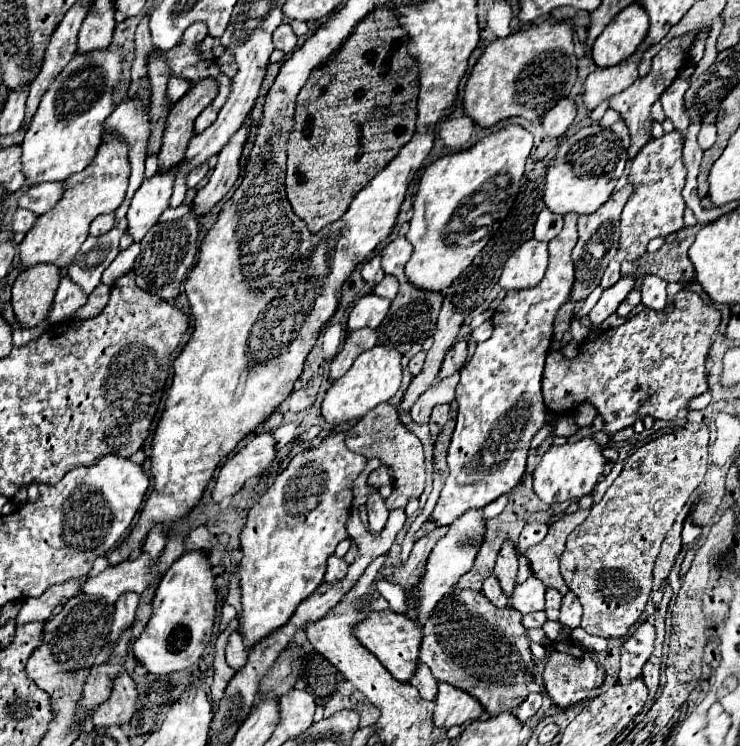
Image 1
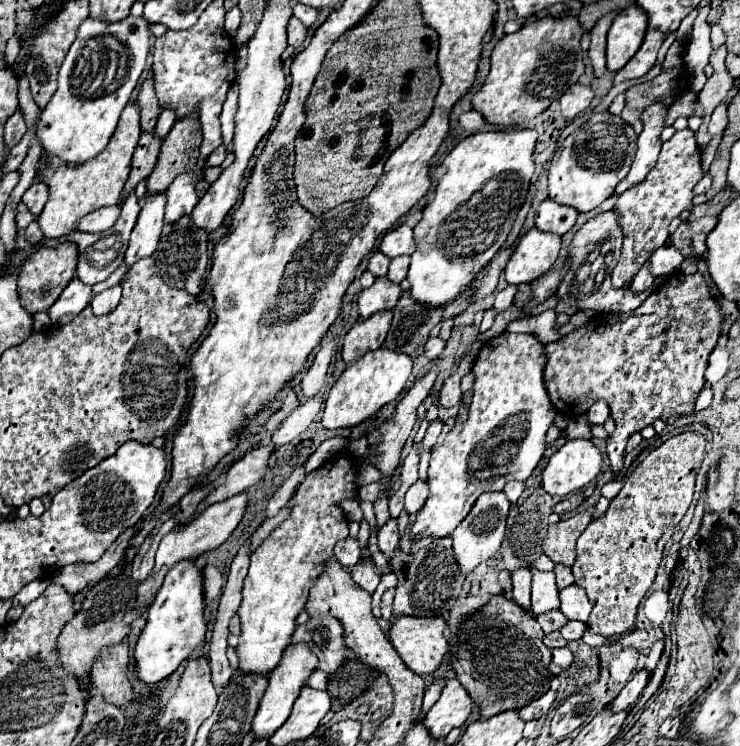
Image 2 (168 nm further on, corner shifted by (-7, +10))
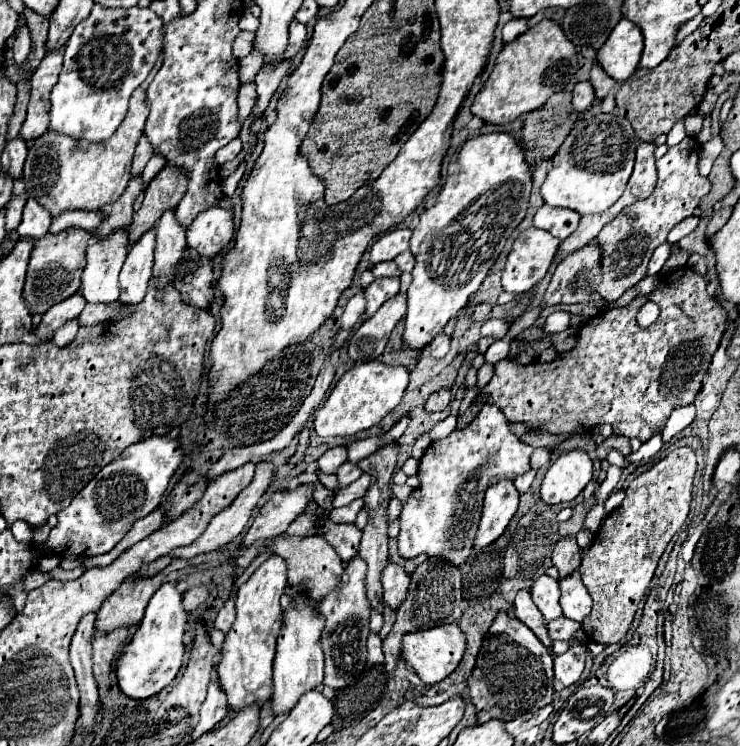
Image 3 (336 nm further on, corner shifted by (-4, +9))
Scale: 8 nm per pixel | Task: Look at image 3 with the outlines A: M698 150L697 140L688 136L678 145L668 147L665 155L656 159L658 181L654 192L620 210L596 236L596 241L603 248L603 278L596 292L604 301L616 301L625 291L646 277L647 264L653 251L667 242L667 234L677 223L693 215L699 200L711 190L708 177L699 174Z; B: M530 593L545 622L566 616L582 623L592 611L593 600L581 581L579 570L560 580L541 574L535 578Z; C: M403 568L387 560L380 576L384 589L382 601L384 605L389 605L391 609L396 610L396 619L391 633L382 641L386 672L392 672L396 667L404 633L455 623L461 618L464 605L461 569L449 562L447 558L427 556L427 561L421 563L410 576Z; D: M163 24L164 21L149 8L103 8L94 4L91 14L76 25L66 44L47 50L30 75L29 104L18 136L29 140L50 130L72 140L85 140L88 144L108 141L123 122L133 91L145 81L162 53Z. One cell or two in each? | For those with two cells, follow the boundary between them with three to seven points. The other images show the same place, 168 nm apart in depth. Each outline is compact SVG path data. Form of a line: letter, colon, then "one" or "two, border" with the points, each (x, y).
A: one
B: two, border (559, 580), (558, 602), (562, 615)
C: two, border (410, 576), (406, 593), (396, 610)
D: two, border (66, 44), (61, 69), (56, 82), (48, 94), (48, 129)

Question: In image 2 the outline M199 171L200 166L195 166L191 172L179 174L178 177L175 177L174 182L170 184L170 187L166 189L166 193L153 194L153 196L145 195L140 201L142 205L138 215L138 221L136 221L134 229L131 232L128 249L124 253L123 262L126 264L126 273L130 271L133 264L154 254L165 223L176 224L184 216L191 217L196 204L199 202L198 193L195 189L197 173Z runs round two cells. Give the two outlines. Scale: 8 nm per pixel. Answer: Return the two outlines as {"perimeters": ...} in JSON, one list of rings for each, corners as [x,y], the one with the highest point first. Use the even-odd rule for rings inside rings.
{"perimeters":[[[[195,166],[191,172],[179,174],[166,189],[165,223],[176,224],[184,216],[191,217],[199,202],[195,189],[199,171],[200,166]]],[[[165,193],[145,195],[141,202],[138,221],[129,238],[128,249],[124,253],[126,273],[133,264],[143,258],[151,257],[157,249],[165,225]]]]}

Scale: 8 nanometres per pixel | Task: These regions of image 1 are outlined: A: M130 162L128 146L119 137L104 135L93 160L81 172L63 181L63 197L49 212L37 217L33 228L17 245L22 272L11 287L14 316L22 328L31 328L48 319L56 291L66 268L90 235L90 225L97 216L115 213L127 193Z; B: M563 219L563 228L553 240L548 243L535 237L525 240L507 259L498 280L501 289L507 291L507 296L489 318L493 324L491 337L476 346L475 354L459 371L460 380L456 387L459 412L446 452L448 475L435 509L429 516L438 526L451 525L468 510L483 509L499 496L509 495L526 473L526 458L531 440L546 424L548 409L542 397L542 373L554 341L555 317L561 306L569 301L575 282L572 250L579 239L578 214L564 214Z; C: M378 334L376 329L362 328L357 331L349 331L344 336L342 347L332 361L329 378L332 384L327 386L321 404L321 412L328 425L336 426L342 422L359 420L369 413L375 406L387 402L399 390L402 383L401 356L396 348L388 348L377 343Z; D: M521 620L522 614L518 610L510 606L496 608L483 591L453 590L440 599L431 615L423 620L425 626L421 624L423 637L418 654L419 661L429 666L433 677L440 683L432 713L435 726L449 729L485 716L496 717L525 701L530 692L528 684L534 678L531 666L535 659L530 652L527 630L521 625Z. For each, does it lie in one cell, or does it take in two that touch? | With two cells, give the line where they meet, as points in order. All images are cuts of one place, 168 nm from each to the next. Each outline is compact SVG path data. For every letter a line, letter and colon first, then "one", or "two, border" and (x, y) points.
A: two, border (23, 268), (38, 263), (48, 263), (58, 267), (63, 272)
B: two, border (548, 243), (547, 265), (541, 279), (533, 287), (509, 289), (507, 291)
C: two, border (376, 342), (363, 351), (344, 373), (332, 381)
D: two, border (440, 683), (446, 681), (464, 689), (475, 698), (487, 715)

